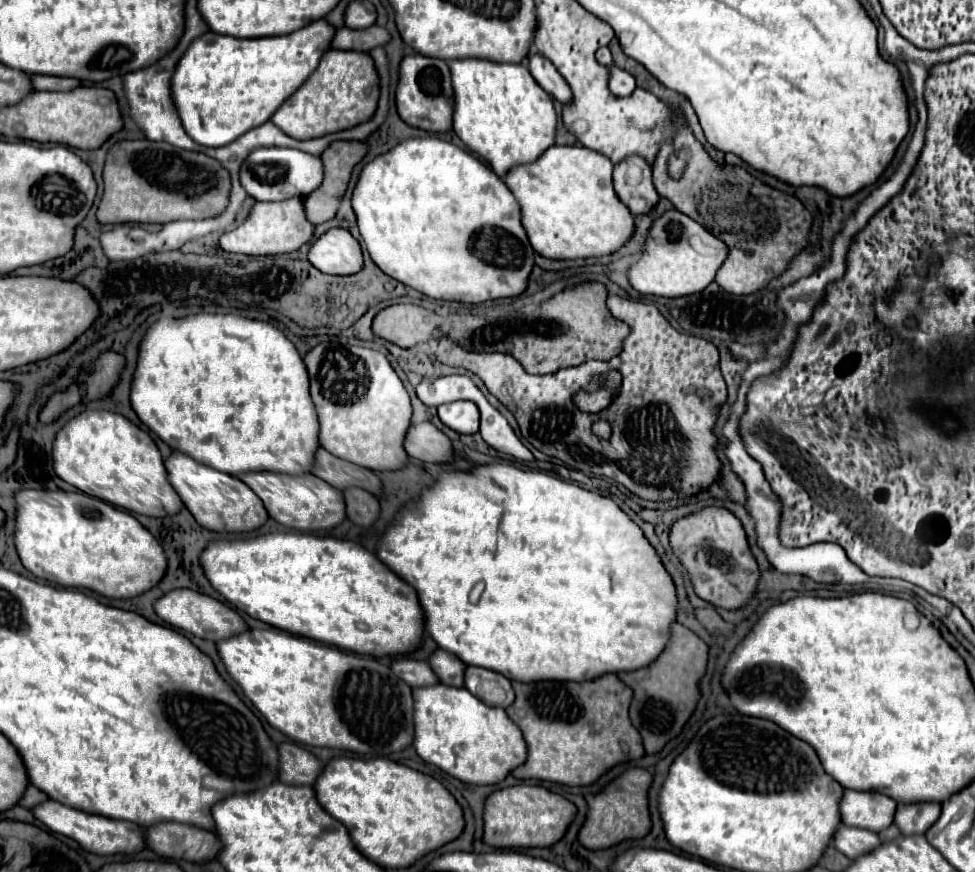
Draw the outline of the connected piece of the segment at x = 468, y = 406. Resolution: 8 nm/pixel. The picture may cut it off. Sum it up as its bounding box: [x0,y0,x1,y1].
[437,401,479,433]

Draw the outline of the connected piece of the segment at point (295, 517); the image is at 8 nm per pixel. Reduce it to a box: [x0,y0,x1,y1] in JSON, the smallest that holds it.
[239,471,345,531]

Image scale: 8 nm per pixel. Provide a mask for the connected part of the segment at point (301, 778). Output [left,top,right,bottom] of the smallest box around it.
[277,743,321,785]

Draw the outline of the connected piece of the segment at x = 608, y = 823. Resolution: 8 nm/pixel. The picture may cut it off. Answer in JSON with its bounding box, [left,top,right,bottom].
[579,767,651,849]

